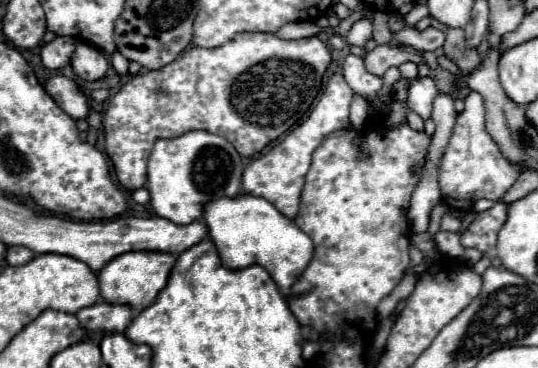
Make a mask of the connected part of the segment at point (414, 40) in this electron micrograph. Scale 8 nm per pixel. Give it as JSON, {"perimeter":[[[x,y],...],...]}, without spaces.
{"perimeter":[[[405,27],[403,31],[393,33],[393,37],[403,45],[415,47],[417,51],[435,51],[435,49],[443,47],[443,43],[445,43],[445,35],[433,27],[429,27],[425,31],[415,31],[415,29]]]}

